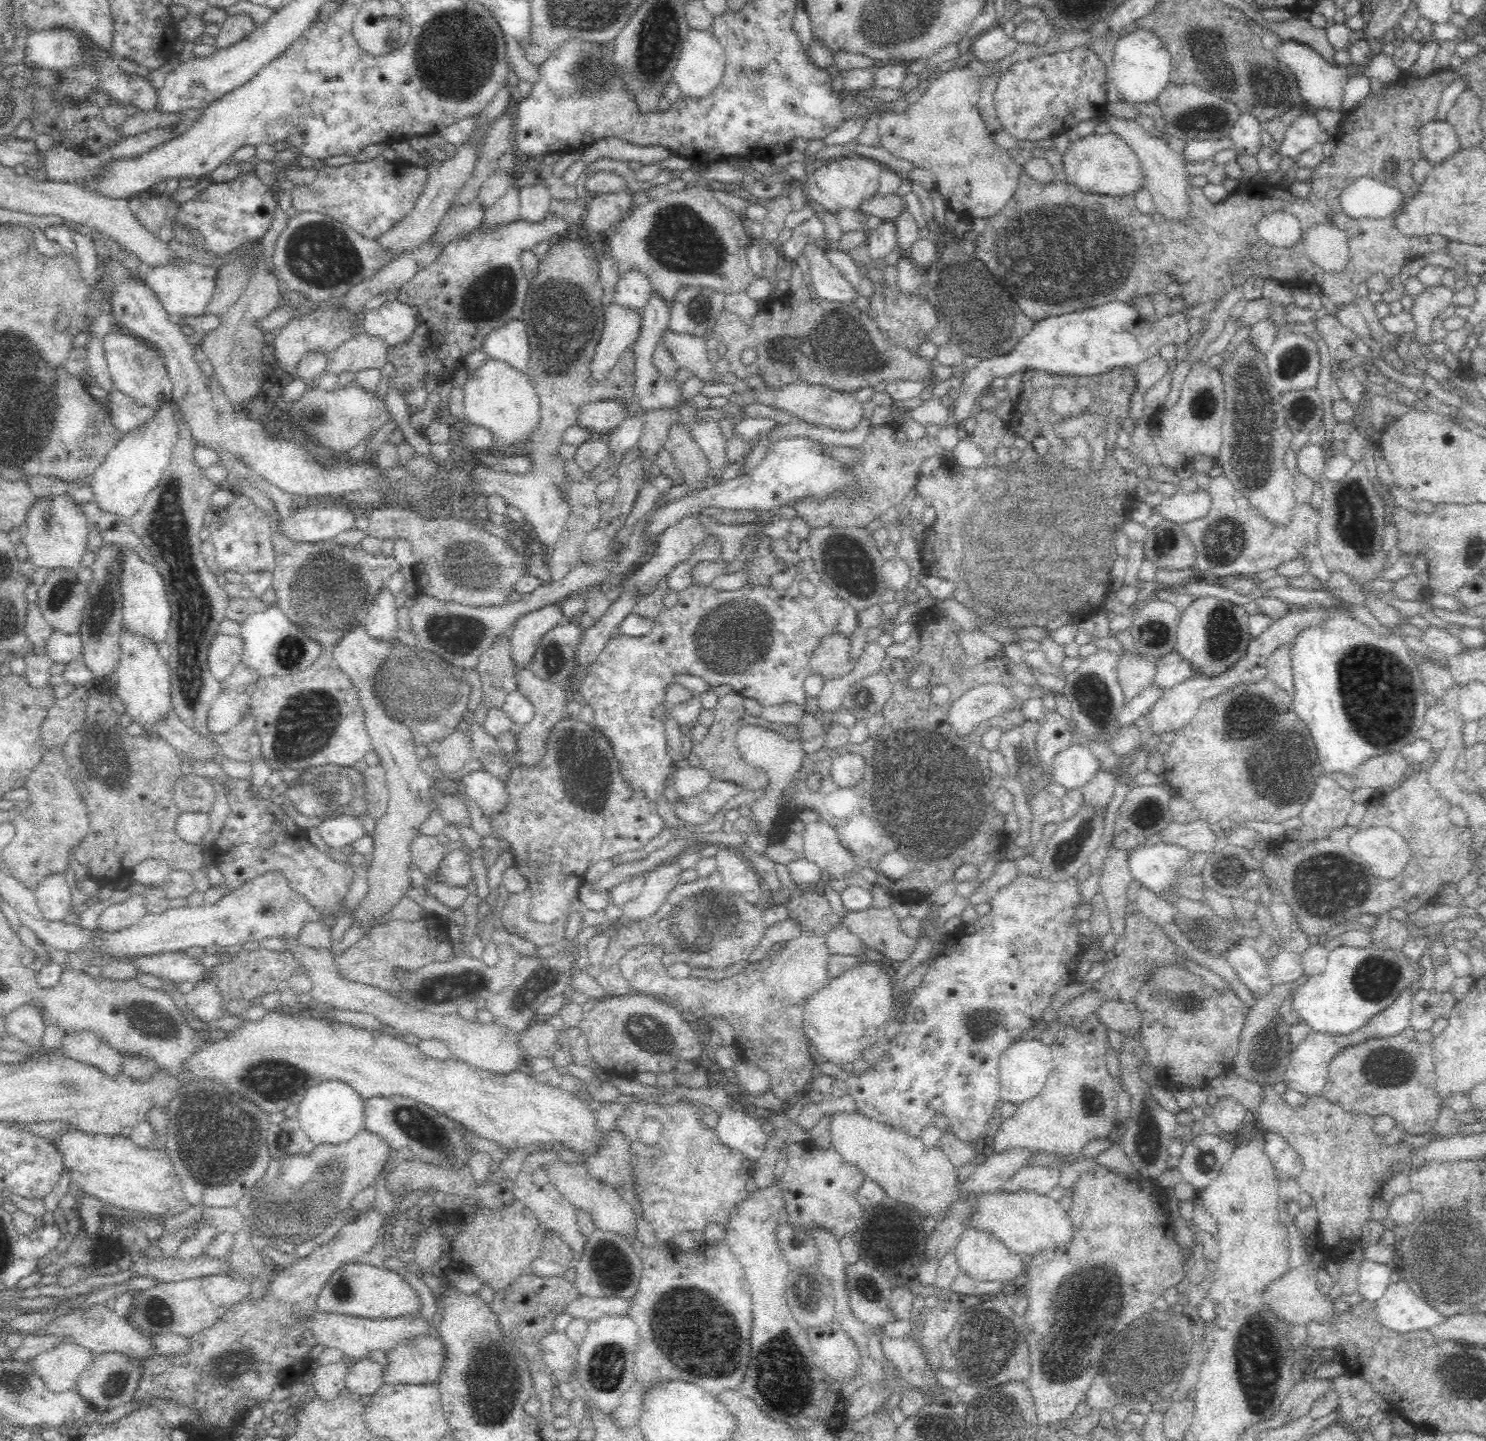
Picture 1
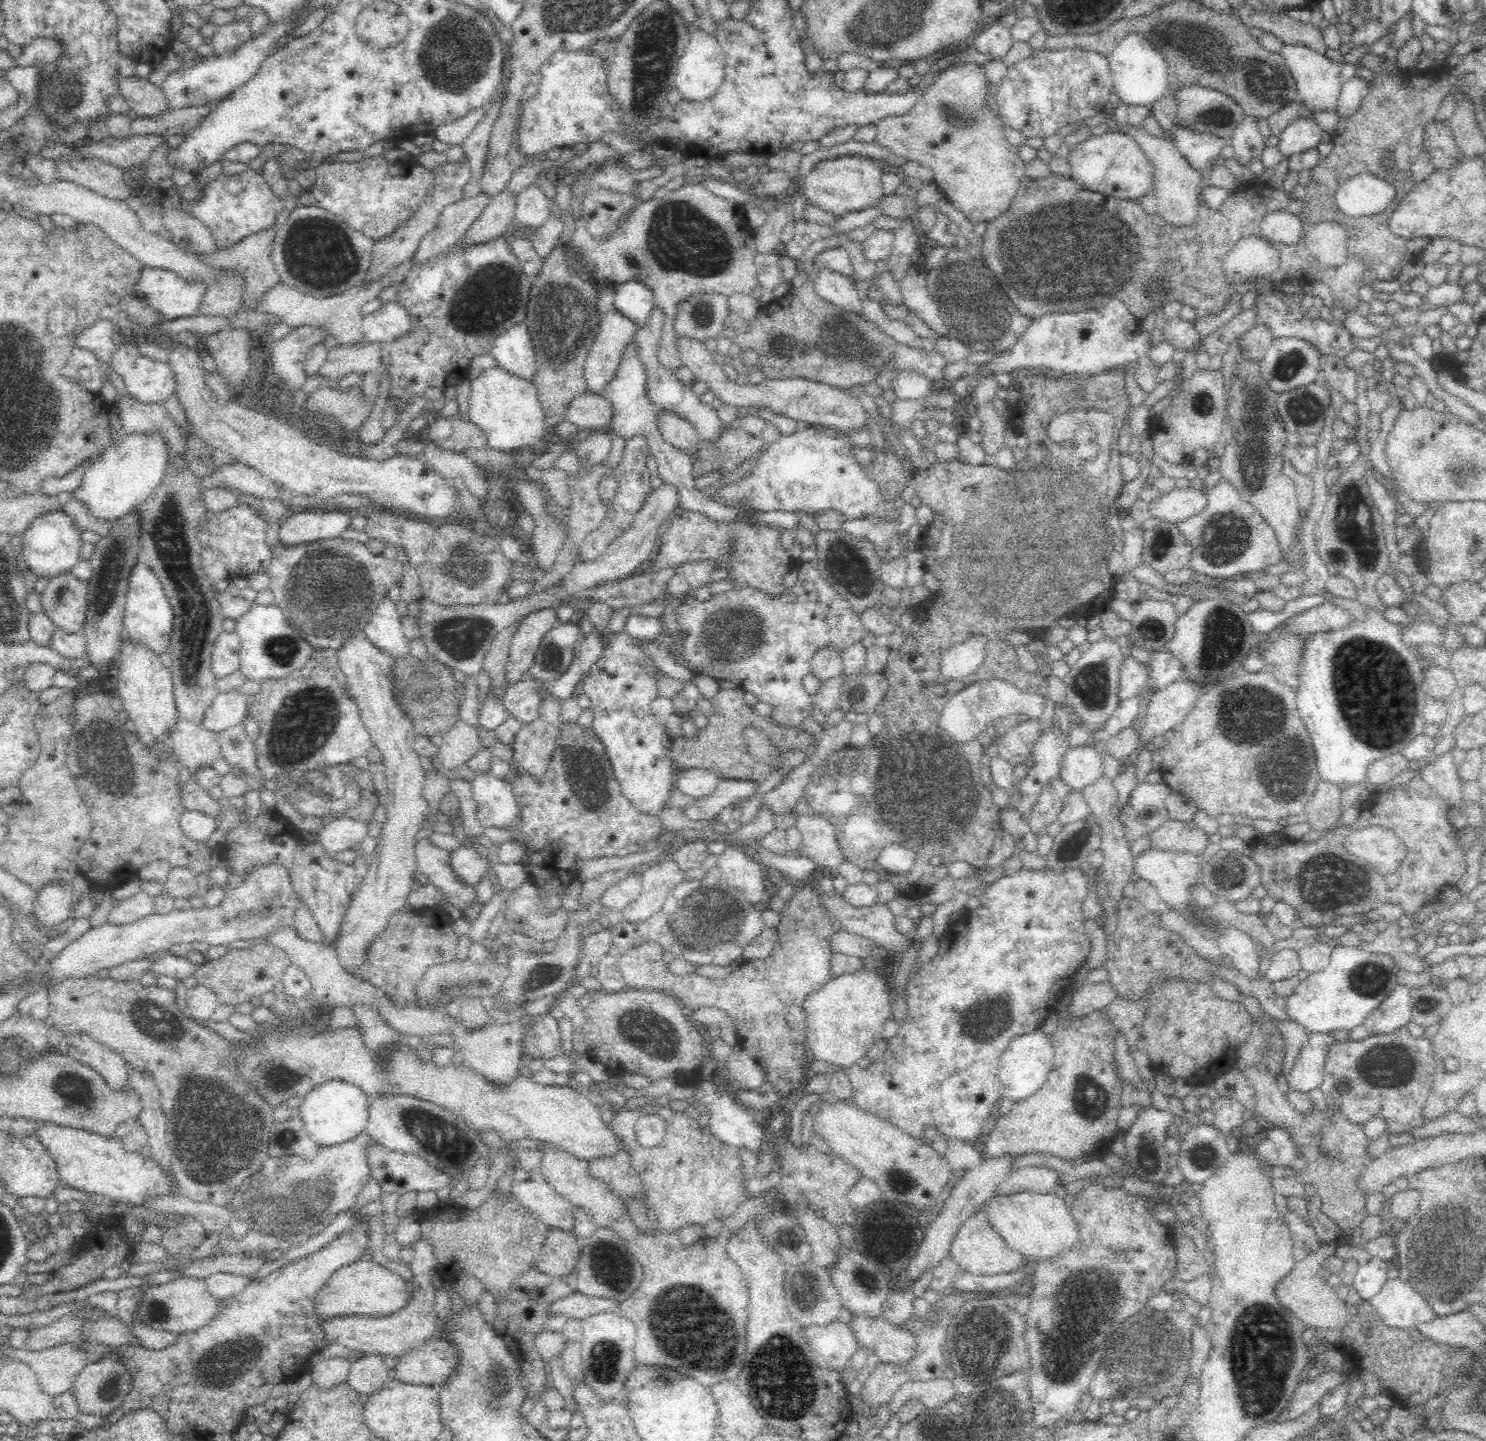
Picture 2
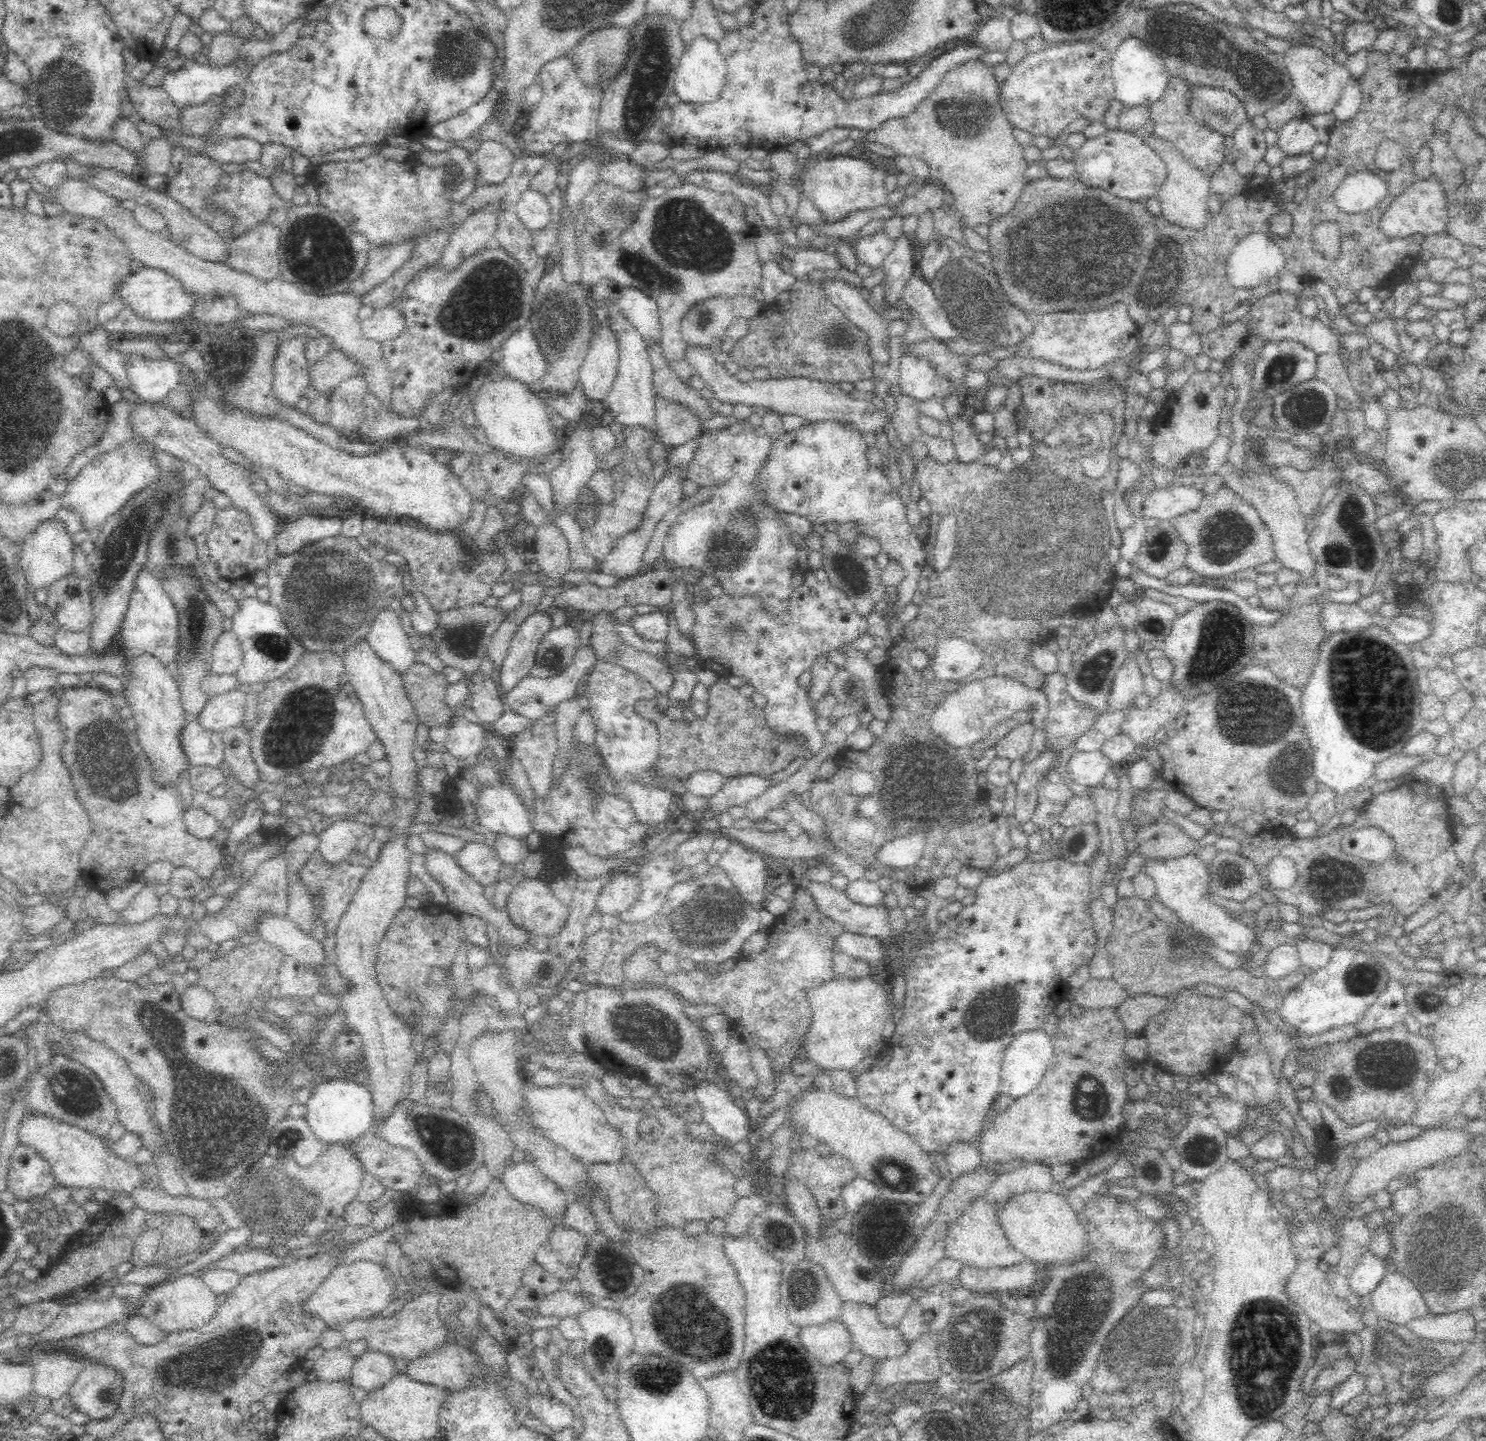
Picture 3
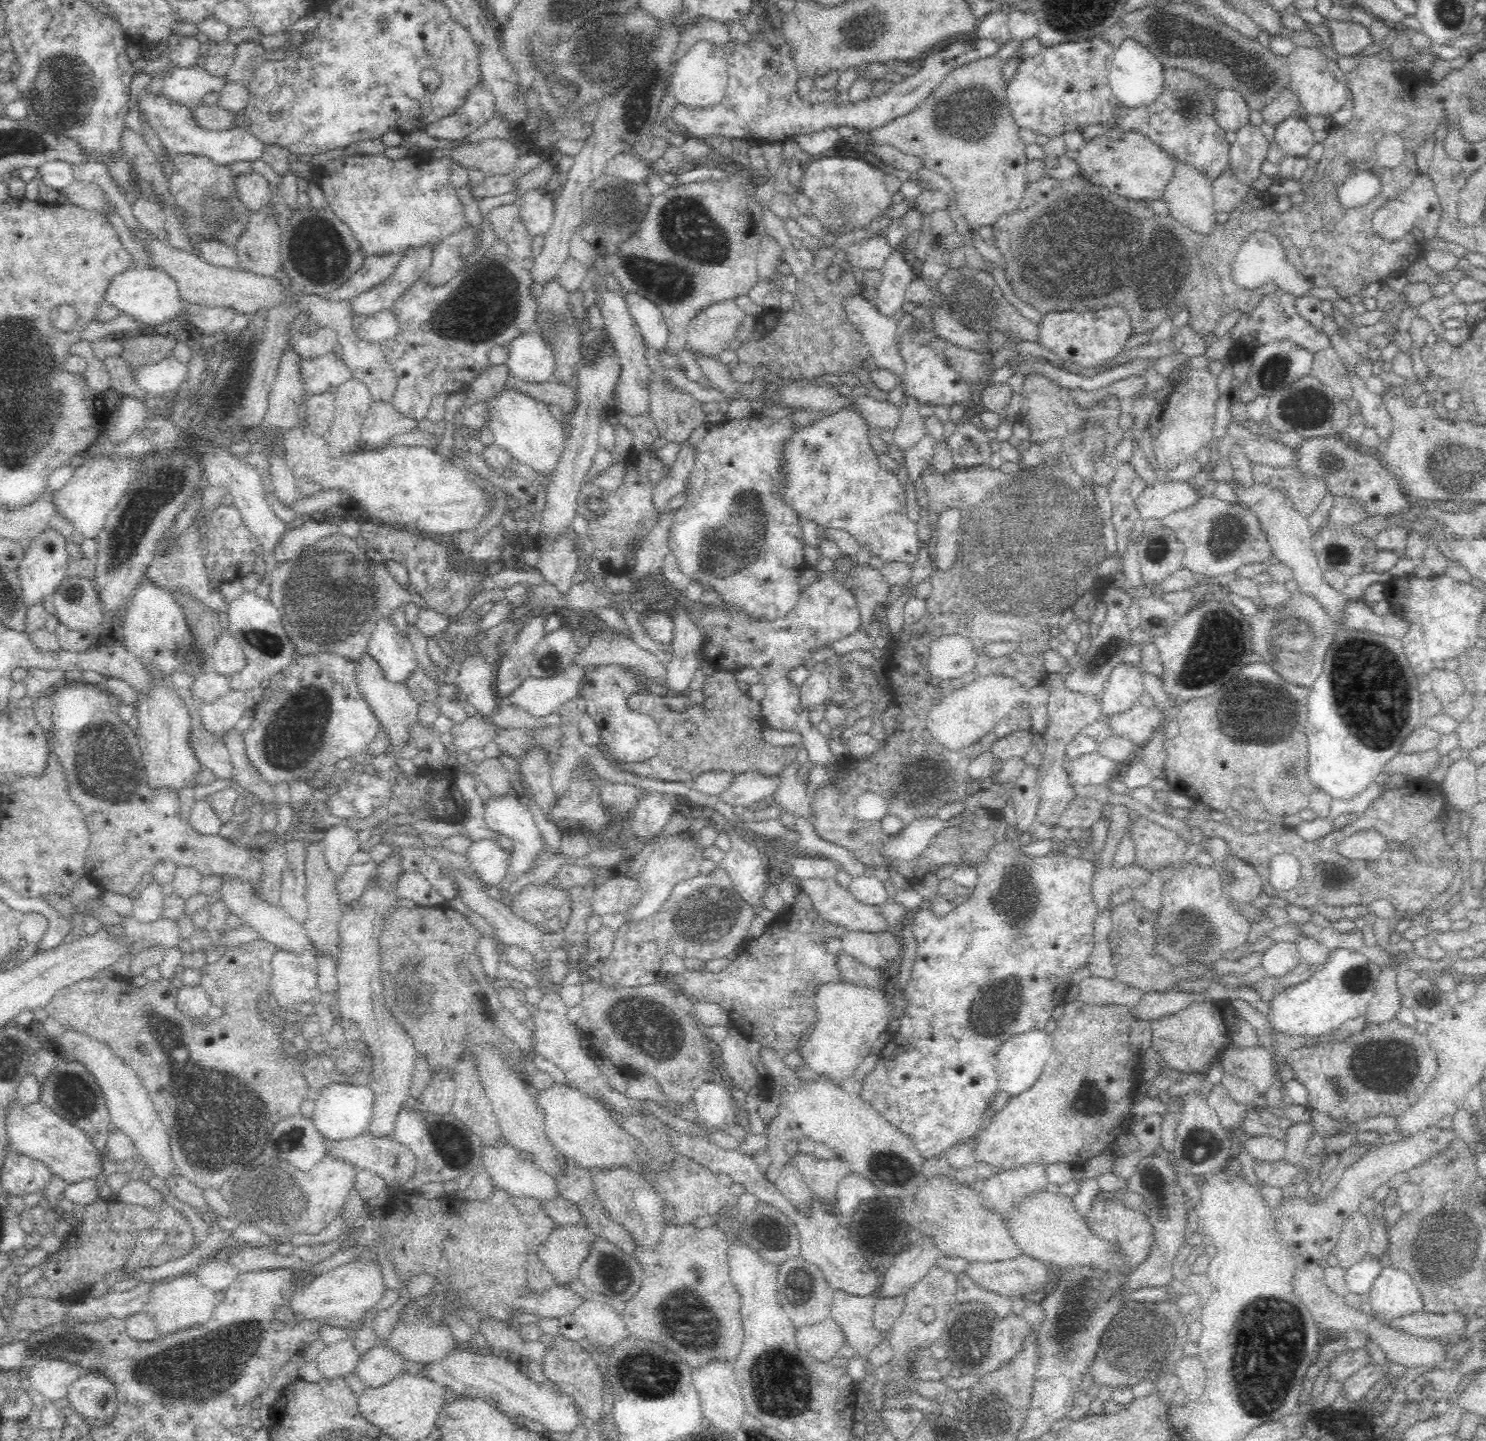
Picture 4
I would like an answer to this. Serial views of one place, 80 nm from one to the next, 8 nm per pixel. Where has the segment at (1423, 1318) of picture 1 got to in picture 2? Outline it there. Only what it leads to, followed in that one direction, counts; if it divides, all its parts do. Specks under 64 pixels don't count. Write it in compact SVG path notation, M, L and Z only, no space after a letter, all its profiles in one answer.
M1387 1278L1382 1290L1368 1302L1373 1313L1390 1328L1412 1329L1416 1323L1436 1316L1427 1300L1402 1278Z

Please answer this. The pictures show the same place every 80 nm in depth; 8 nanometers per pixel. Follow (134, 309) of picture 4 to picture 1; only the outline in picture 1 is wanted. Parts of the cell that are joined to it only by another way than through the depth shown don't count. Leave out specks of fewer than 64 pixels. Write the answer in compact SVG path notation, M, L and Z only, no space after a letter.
M188 261L185 264L154 266L142 277L143 283L152 291L156 300L173 319L200 316L204 313L213 293L213 280L218 268L208 268Z

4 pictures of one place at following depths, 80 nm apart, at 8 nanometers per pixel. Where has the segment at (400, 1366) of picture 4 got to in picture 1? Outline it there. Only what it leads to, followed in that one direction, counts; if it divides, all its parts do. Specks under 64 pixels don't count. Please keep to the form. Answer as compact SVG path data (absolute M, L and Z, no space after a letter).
M354 1360L348 1367L345 1388L358 1396L372 1396L385 1384L384 1366L376 1360Z

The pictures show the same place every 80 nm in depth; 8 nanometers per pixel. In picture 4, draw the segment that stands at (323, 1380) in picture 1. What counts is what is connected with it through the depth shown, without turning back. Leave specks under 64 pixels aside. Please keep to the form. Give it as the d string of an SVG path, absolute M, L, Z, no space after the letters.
M347 1336L332 1346L326 1346L314 1361L322 1378L332 1380L354 1374L360 1357L352 1344L352 1337Z

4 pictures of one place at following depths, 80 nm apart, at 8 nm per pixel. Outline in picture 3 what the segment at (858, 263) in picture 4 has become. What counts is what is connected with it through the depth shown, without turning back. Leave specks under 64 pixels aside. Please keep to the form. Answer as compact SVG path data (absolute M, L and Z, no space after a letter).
M883 230L859 239L853 250L857 264L864 264L874 269L881 268L884 259L893 249L893 244L894 240Z

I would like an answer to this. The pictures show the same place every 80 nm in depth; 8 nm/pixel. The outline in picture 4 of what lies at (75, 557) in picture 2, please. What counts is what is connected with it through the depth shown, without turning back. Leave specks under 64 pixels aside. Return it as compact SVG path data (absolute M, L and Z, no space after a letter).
M49 529L32 540L30 548L26 550L19 567L21 599L26 608L44 604L44 600L52 600L58 584L66 578L66 568L68 568L71 559L70 553L66 551L68 541L68 538L65 538L56 530Z

